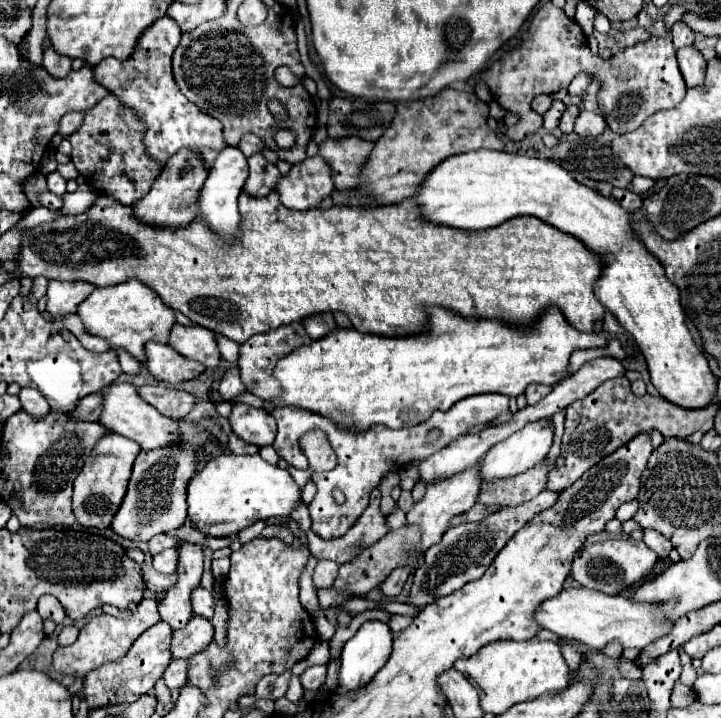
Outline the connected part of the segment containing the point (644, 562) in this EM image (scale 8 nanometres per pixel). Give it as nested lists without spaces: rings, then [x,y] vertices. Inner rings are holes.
[[[626,537],[606,539],[592,545],[584,545],[580,549],[578,557],[574,557],[574,563],[572,563],[572,577],[582,587],[598,589],[606,595],[616,595],[618,591],[630,587],[632,583],[642,581],[648,575],[648,571],[654,567],[656,559],[658,559],[656,553],[648,549],[644,541],[634,541]]]

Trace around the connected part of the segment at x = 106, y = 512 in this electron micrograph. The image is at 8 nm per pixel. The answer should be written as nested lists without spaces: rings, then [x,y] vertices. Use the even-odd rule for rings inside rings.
[[[108,433],[100,439],[100,443],[92,449],[90,457],[86,459],[82,471],[78,473],[74,481],[74,497],[72,497],[72,509],[80,525],[84,527],[110,527],[128,487],[128,479],[132,473],[132,463],[140,453],[140,445],[132,443],[130,439]]]

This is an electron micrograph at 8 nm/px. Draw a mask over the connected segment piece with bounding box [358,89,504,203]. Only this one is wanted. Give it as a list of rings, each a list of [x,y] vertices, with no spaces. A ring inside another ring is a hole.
[[[444,89],[436,97],[420,101],[402,101],[394,123],[376,141],[376,147],[364,167],[362,181],[364,187],[358,191],[366,193],[378,203],[398,203],[402,199],[414,197],[418,183],[426,179],[426,171],[432,171],[436,163],[448,159],[450,155],[460,155],[474,149],[504,149],[504,141],[486,125],[488,105],[478,101],[474,93]]]

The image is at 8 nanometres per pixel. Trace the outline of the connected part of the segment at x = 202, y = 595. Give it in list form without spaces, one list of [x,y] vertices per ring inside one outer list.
[[[198,587],[190,599],[192,599],[192,611],[194,611],[194,615],[200,615],[204,619],[212,619],[212,613],[214,613],[212,591]]]

